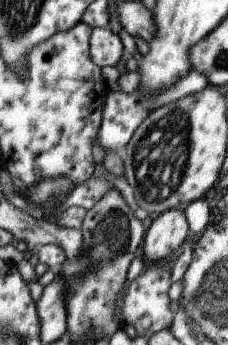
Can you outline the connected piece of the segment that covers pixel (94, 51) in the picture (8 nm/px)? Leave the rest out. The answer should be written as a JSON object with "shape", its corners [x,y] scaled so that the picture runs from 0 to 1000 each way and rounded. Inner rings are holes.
{"shape":[[[478,78],[404,81],[386,113],[386,157],[412,186],[434,194],[500,191],[539,154],[526,113]]]}

